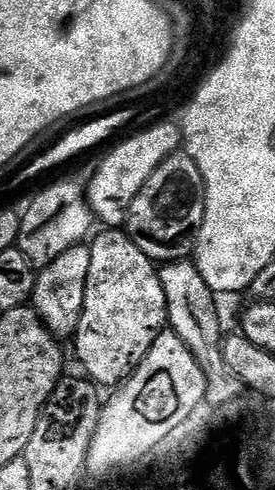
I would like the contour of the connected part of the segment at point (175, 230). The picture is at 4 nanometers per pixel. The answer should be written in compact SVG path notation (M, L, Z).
M186 152L170 154L149 176L145 188L137 192L137 200L127 213L125 233L156 264L182 262L195 252L195 241L205 216L205 188L197 164Z

